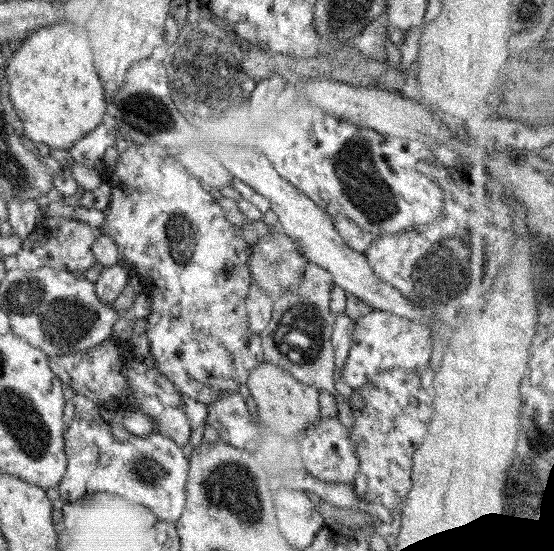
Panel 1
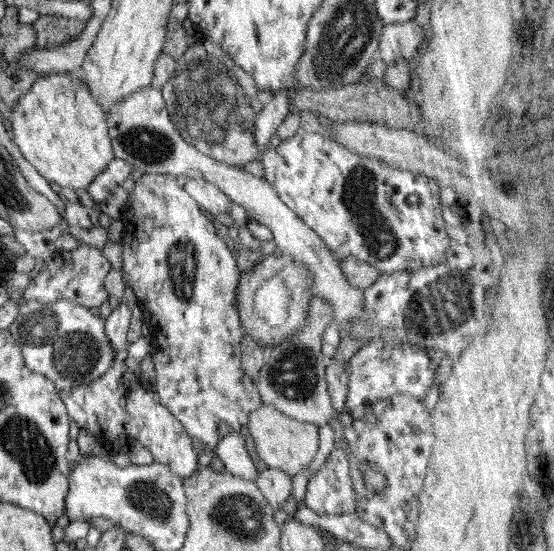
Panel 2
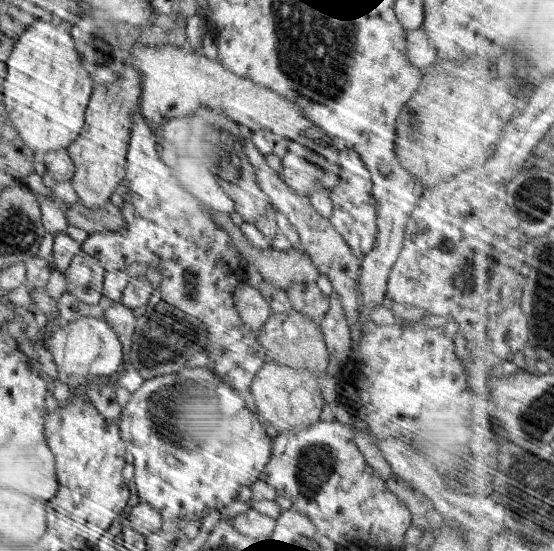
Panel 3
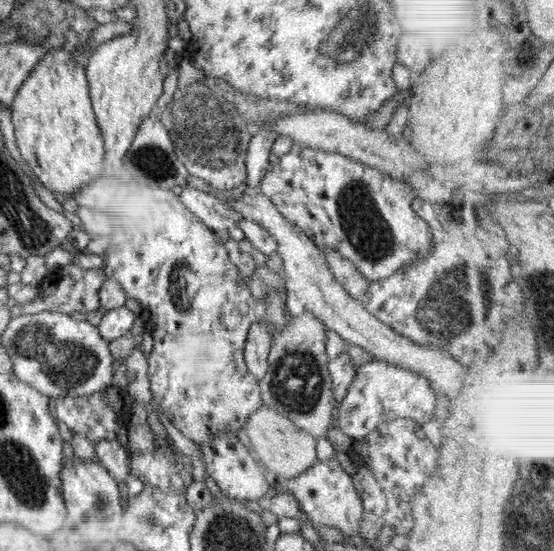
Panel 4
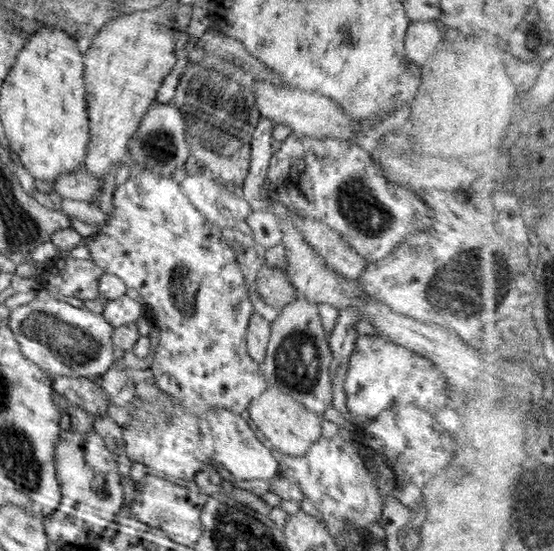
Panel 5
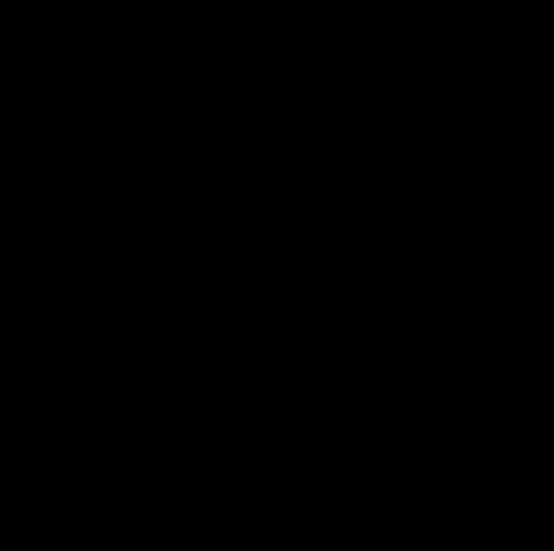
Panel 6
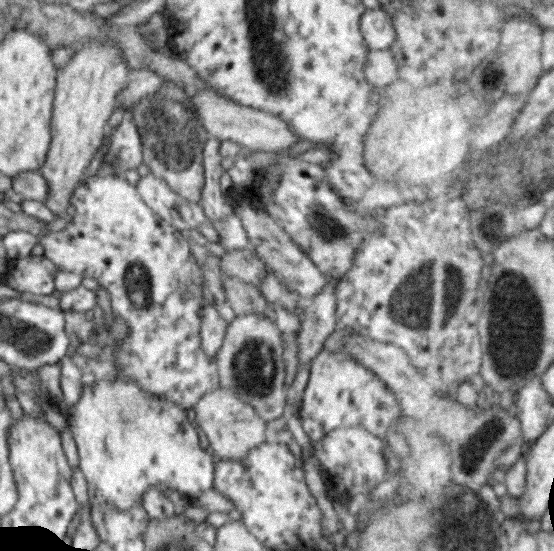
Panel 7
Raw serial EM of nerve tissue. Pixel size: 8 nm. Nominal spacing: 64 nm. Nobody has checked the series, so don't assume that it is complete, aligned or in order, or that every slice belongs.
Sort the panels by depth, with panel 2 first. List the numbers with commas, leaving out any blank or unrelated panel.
2, 1, 4, 5, 7, 3

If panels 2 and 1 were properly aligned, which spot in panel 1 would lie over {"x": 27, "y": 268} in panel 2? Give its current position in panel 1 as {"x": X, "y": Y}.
{"x": 9, "y": 235}

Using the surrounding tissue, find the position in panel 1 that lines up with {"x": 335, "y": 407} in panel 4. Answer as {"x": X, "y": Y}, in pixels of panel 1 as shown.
{"x": 338, "y": 356}

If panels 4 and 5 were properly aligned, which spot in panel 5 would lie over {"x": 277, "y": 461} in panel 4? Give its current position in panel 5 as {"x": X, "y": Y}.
{"x": 284, "y": 445}

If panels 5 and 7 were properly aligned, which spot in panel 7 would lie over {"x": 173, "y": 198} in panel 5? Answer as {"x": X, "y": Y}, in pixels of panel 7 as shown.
{"x": 129, "y": 203}

